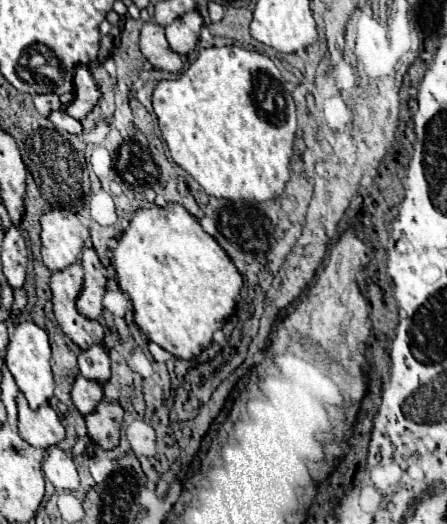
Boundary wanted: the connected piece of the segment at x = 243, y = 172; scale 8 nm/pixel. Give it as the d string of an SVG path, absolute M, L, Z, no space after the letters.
M242 46L200 48L198 58L184 72L156 84L152 106L172 160L184 168L206 194L252 202L264 202L282 194L290 176L288 164L292 158L296 112L280 70L266 54Z

